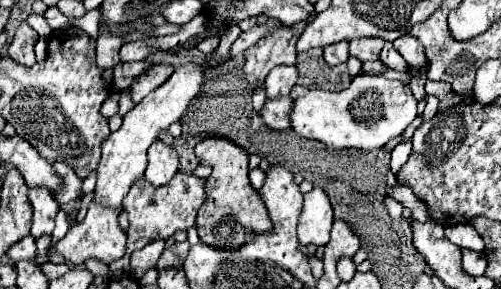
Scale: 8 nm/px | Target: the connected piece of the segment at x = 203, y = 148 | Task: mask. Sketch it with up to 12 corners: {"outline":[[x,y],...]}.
{"outline":[[205,137],[195,157],[213,171],[197,213],[203,243],[239,247],[269,231],[249,183],[249,153]]}

